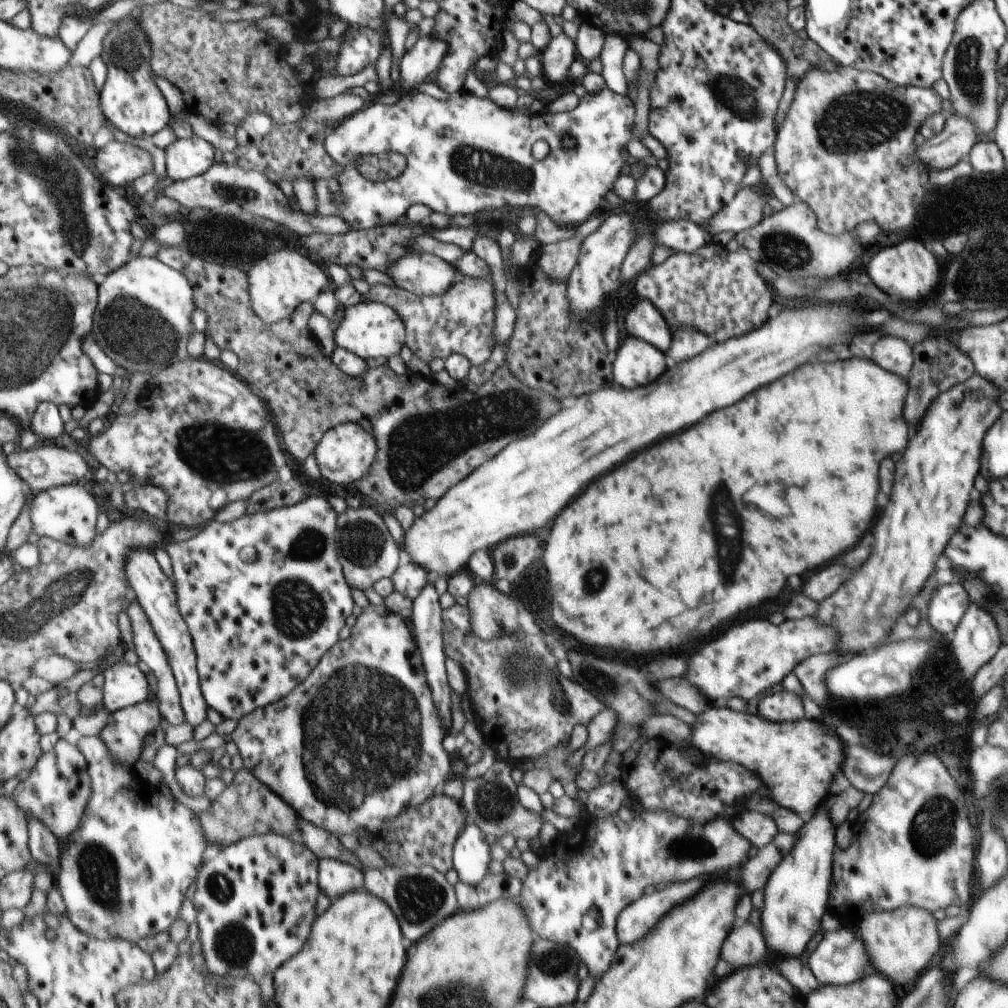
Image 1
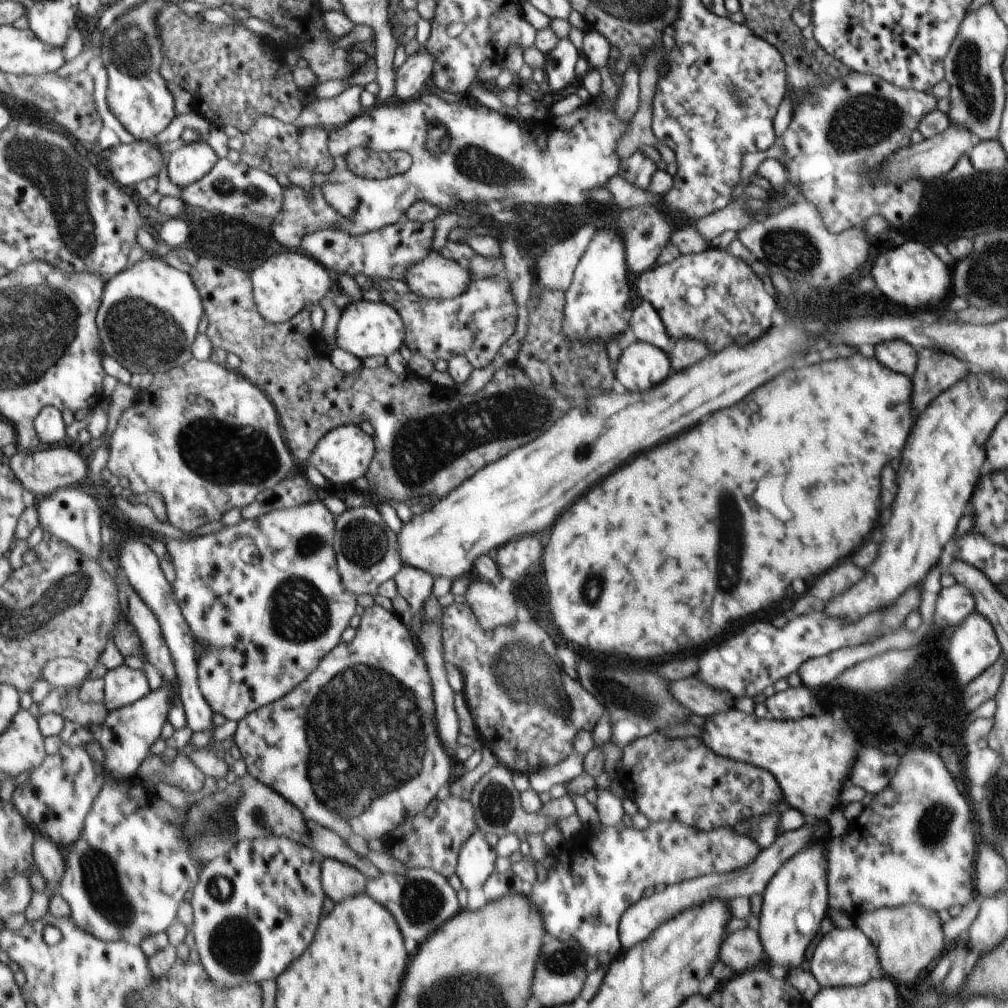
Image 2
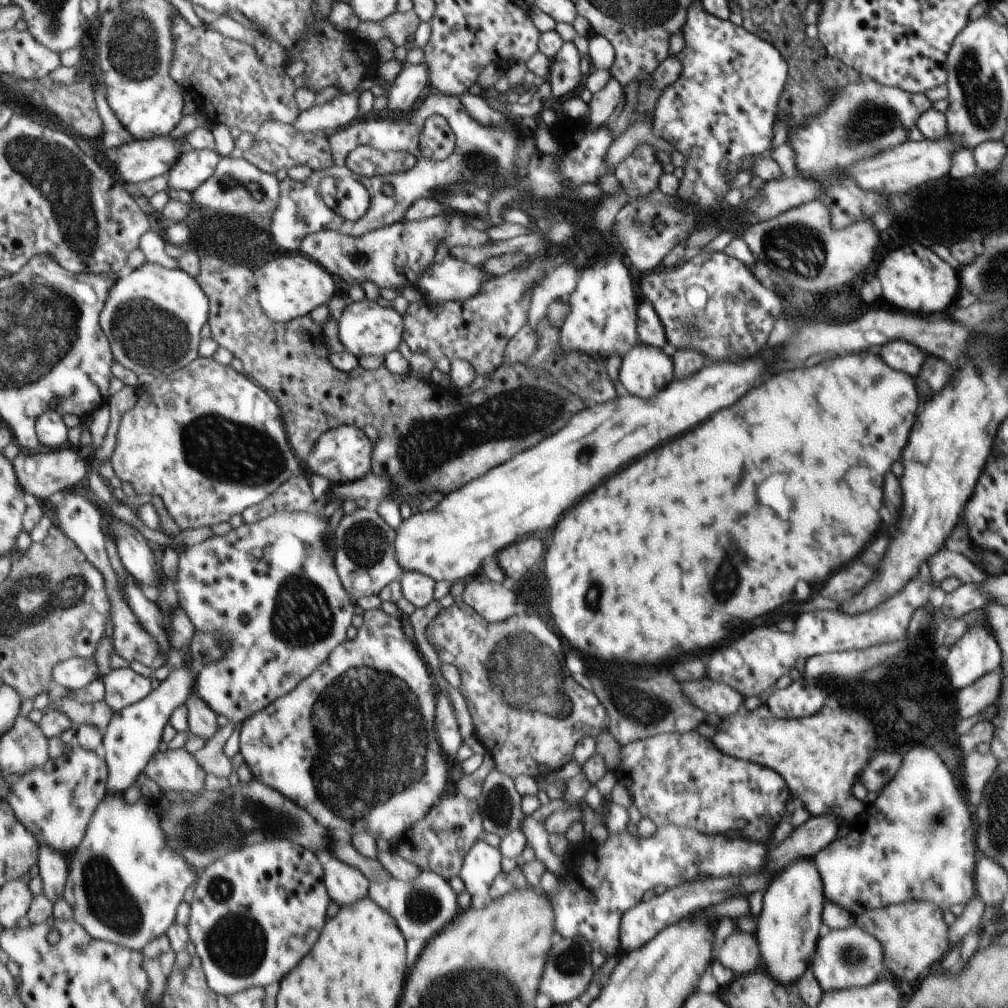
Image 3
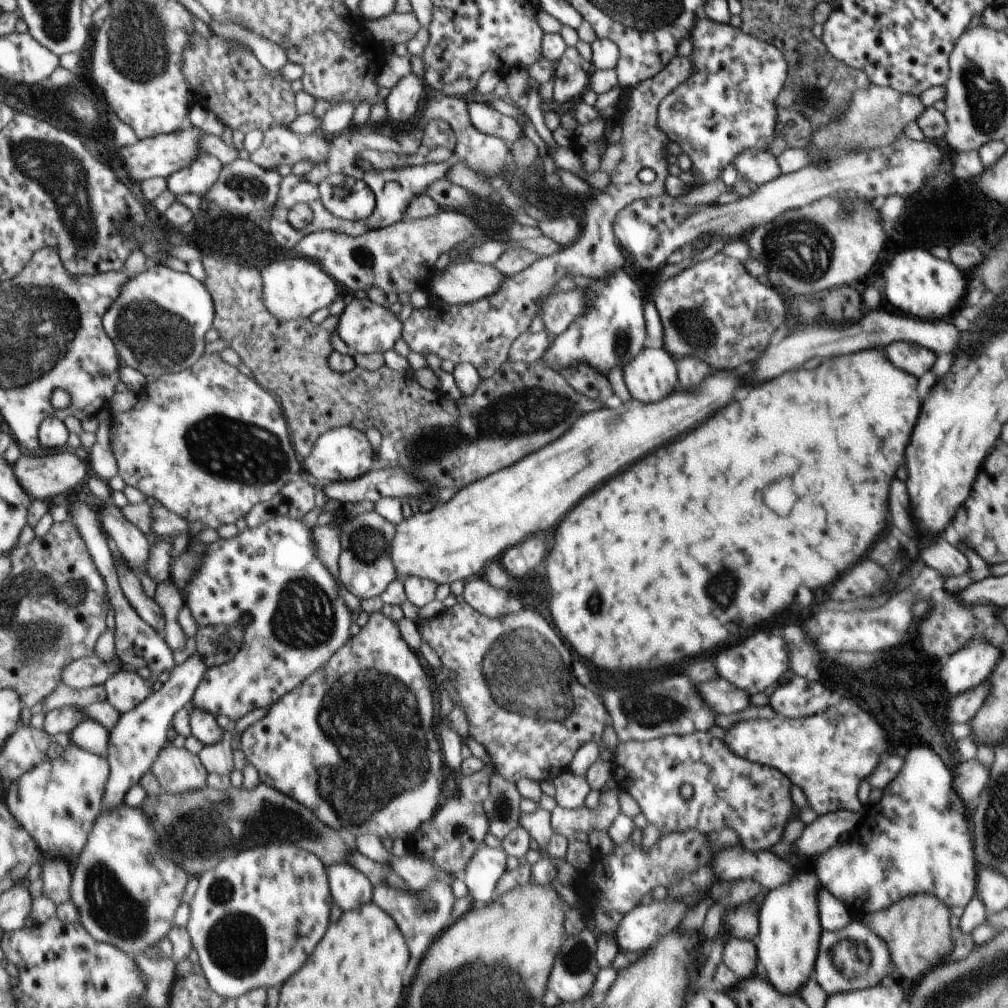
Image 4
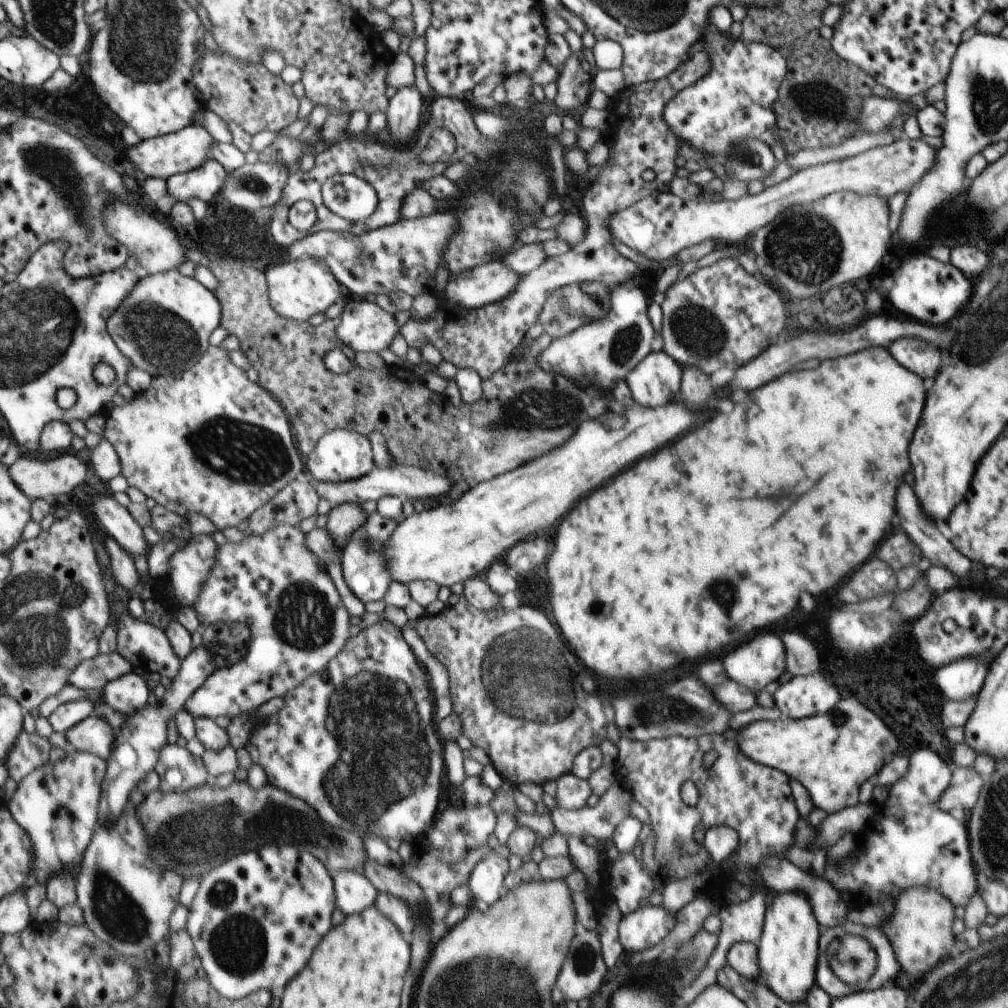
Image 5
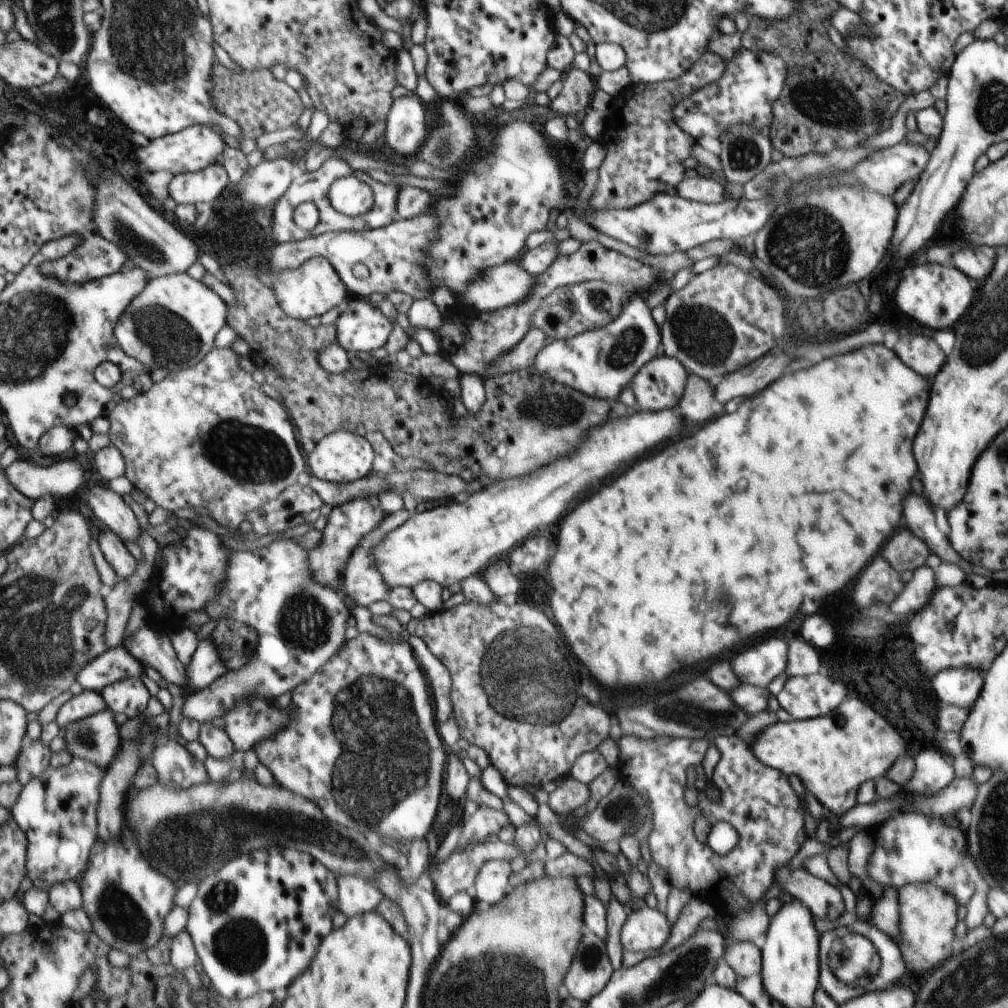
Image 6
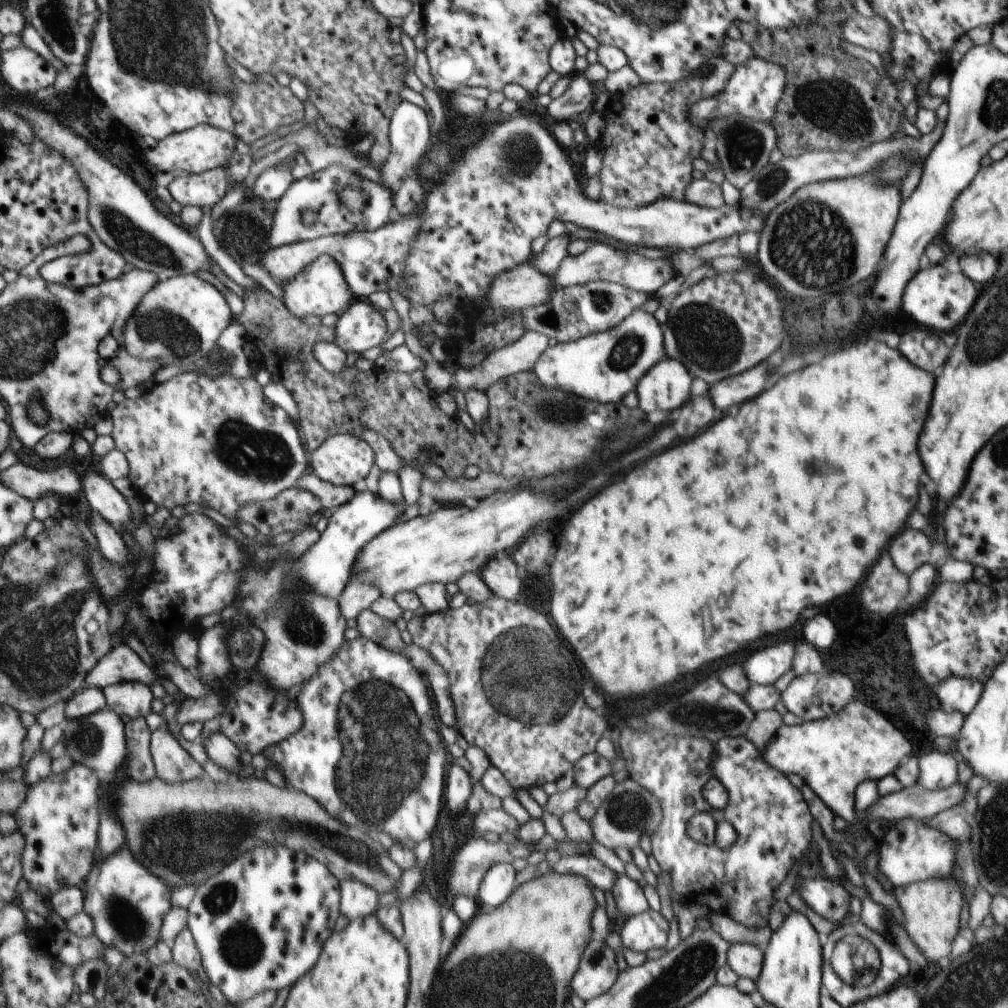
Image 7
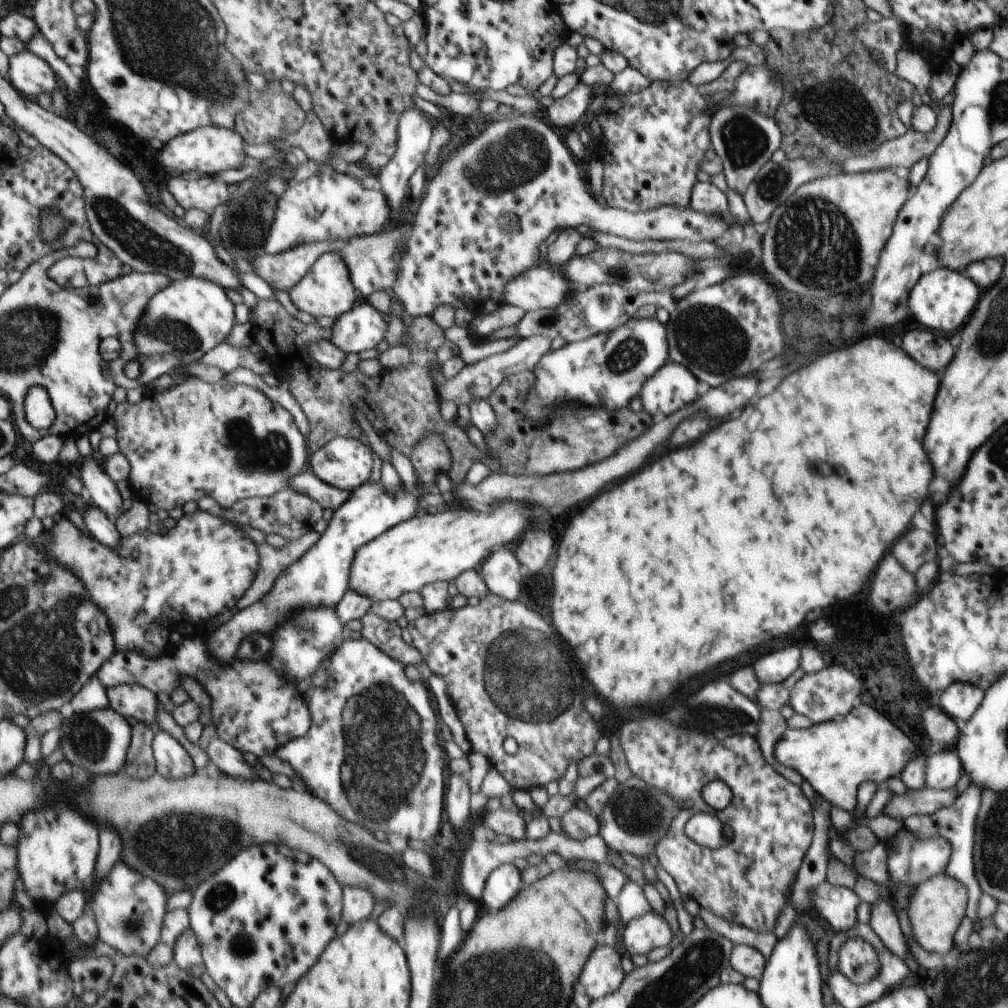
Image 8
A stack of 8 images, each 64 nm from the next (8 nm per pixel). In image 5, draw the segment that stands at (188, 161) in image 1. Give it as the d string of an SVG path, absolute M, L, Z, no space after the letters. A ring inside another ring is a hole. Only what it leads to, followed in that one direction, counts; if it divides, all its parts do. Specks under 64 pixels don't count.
M218 159L210 160L199 169L180 173L168 179L169 194L178 202L190 202L192 199L202 199L212 203L221 197L225 184L229 179L227 167Z

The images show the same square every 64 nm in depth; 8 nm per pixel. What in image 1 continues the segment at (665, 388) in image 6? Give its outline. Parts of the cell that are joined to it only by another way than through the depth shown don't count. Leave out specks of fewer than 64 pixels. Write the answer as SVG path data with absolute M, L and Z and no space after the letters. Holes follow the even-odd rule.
M636 337L620 342L614 353L616 382L624 388L646 386L666 372L664 354L659 347Z

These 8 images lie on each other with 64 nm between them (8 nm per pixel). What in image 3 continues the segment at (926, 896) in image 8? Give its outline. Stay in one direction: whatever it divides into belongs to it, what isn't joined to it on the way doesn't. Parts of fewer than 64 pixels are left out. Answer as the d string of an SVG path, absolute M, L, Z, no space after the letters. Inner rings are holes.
M908 901L881 909L870 909L856 918L856 924L880 941L886 974L908 982L930 975L930 970L948 950L948 926L939 906L931 902Z

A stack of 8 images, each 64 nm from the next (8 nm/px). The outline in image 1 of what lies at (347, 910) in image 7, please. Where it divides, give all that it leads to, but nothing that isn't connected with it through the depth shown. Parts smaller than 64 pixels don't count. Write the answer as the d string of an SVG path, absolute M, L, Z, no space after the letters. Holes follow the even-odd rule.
M321 859L320 884L323 892L337 901L348 893L364 890L363 870L340 859Z

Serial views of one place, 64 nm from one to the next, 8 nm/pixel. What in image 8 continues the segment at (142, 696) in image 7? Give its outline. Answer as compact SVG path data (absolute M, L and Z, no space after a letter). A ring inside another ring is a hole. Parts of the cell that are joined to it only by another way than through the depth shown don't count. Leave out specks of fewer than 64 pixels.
M132 683L109 688L111 706L129 719L137 718L152 726L159 720L159 701L156 692L147 686Z

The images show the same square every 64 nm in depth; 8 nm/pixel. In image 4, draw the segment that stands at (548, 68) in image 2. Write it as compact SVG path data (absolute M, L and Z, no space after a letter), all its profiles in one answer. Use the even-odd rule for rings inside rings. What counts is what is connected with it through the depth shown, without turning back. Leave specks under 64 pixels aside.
M568 47L562 58L556 62L553 74L553 99L558 104L566 104L570 100L576 102L589 86L590 74L582 68L584 59L576 47Z

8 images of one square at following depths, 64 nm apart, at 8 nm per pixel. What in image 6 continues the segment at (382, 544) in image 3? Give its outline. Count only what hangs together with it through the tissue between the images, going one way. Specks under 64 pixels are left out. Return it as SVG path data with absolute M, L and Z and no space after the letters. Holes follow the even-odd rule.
M405 508L388 515L379 529L359 542L359 546L356 547L349 562L345 580L347 598L352 602L349 604L351 612L354 606L369 607L371 604L386 598L389 588L384 582L381 572L378 572L374 566L373 548L381 543L386 534L391 530L396 530L411 516L412 512Z

